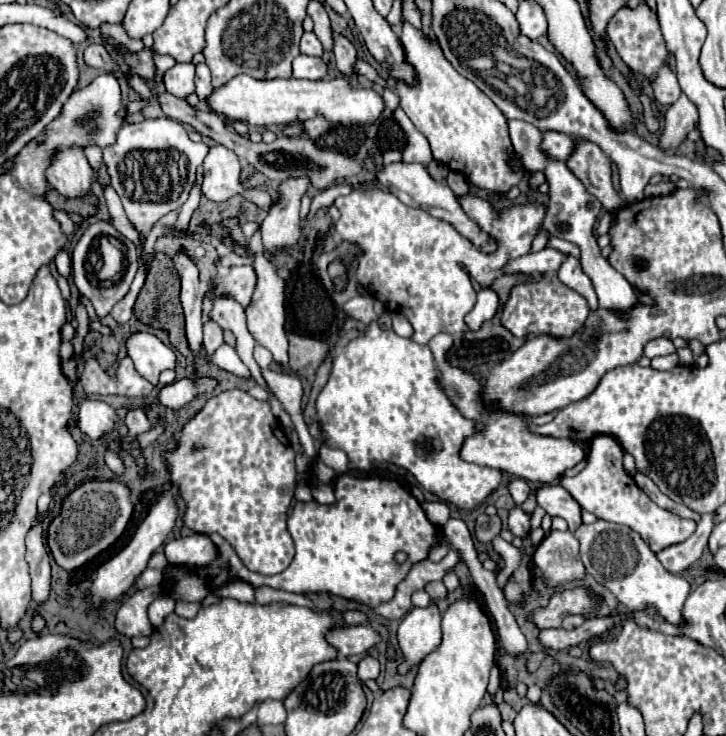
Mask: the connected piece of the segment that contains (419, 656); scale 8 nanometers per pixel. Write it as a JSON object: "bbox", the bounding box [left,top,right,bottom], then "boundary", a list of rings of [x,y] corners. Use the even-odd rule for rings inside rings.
{"bbox":[398,603,440,675],"boundary":[[[436,603],[426,609],[412,607],[398,627],[398,645],[404,661],[398,665],[398,673],[406,675],[412,667],[420,665],[426,655],[438,649],[440,635],[440,613]]]}

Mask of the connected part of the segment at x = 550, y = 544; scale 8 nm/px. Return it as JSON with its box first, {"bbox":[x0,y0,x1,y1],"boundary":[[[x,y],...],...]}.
{"bbox":[532,531,584,585],"boundary":[[[550,531],[536,547],[532,561],[542,571],[548,585],[564,585],[584,577],[578,539],[570,531]]]}

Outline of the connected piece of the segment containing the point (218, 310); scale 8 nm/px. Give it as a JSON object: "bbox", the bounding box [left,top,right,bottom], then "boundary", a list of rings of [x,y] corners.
{"bbox":[210,295,268,389],"boundary":[[[218,295],[218,299],[214,301],[210,319],[216,321],[222,329],[230,329],[234,333],[234,337],[238,341],[238,349],[236,349],[238,357],[250,369],[250,373],[256,379],[256,383],[262,385],[264,389],[268,389],[264,379],[262,379],[262,373],[260,373],[260,369],[258,369],[258,365],[256,365],[256,361],[252,357],[256,341],[252,339],[252,335],[250,335],[250,331],[246,327],[244,307],[238,301],[234,301],[234,297],[230,297],[230,295]]]}

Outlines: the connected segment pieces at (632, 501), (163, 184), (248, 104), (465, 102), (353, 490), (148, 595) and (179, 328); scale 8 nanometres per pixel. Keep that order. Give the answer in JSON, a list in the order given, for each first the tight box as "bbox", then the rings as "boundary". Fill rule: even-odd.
[{"bbox":[560,435,696,553],"boundary":[[[596,435],[592,437],[588,445],[586,455],[586,467],[574,477],[560,477],[560,485],[580,503],[582,509],[594,513],[598,519],[606,519],[612,523],[620,523],[636,531],[654,553],[674,545],[682,543],[696,531],[696,523],[692,519],[682,519],[662,507],[658,507],[632,479],[632,475],[626,473],[622,465],[624,449],[612,435]]]},{"bbox":[102,117,208,239],"boundary":[[[164,117],[164,119],[146,119],[142,123],[130,123],[130,125],[126,123],[120,129],[116,143],[112,147],[106,147],[102,153],[104,153],[104,165],[110,173],[110,183],[120,195],[130,223],[138,229],[138,233],[144,239],[150,227],[160,217],[184,205],[192,189],[196,171],[202,165],[204,157],[208,155],[208,145],[190,141],[186,129],[178,121]],[[150,151],[156,151],[160,155],[160,161],[156,163],[154,175],[148,177],[150,187],[146,187],[146,167],[140,173],[140,153],[146,155]]]},{"bbox":[208,75,384,125],"boundary":[[[238,75],[226,85],[214,89],[208,99],[208,109],[224,115],[230,121],[242,121],[248,125],[284,125],[292,119],[310,119],[312,115],[324,115],[332,123],[342,125],[368,125],[382,115],[384,101],[372,89],[354,89],[346,79],[332,81],[302,81],[302,79],[254,79],[250,75]]]},{"bbox":[396,15,522,193],"boundary":[[[422,15],[422,29],[414,29],[412,25],[404,23],[402,25],[402,35],[400,41],[406,49],[408,61],[416,67],[418,71],[418,87],[408,87],[406,83],[396,81],[396,89],[398,89],[398,97],[400,97],[400,107],[406,111],[406,115],[414,121],[414,125],[420,129],[420,133],[424,133],[424,137],[428,139],[430,147],[432,147],[432,155],[438,163],[448,165],[452,171],[464,173],[468,177],[470,183],[474,183],[476,187],[484,189],[484,191],[496,191],[496,193],[504,193],[510,187],[518,185],[522,179],[522,173],[514,173],[508,163],[506,157],[512,153],[512,143],[508,139],[508,125],[506,125],[506,117],[500,113],[500,109],[492,103],[492,99],[488,99],[472,81],[464,79],[442,55],[438,43],[426,41],[424,35],[430,33],[430,15]]]},{"bbox":[196,473,450,607],"boundary":[[[370,473],[365,477],[336,477],[334,481],[334,495],[336,495],[336,503],[334,505],[322,505],[318,501],[296,501],[296,509],[290,513],[288,517],[288,531],[294,539],[296,545],[296,555],[292,559],[292,563],[288,565],[288,569],[284,569],[278,575],[266,577],[260,573],[252,573],[244,567],[244,563],[238,559],[238,555],[232,551],[232,547],[220,537],[220,535],[212,535],[212,543],[216,545],[216,559],[204,567],[196,567],[196,575],[206,581],[206,585],[212,589],[218,589],[226,583],[232,581],[246,581],[252,587],[272,587],[272,589],[282,589],[282,591],[290,591],[290,593],[332,593],[368,607],[376,607],[380,603],[386,603],[394,597],[394,589],[400,581],[404,581],[404,577],[408,575],[408,571],[412,569],[412,565],[428,559],[428,553],[432,551],[432,547],[436,543],[450,543],[446,537],[440,535],[438,527],[426,517],[422,505],[414,499],[414,495],[409,489],[402,485],[395,478],[379,473]],[[396,551],[406,551],[408,553],[408,561],[400,567],[394,563],[394,553]]]},{"bbox":[116,587,160,639],"boundary":[[[160,587],[136,591],[132,597],[128,597],[116,613],[116,631],[130,639],[150,637],[154,627],[146,615],[146,609],[156,597],[160,597]]]},{"bbox":[134,253,206,359],"boundary":[[[156,253],[154,261],[152,261],[152,267],[148,271],[148,277],[146,277],[146,283],[136,299],[136,305],[134,305],[134,315],[150,325],[150,327],[156,327],[156,329],[164,329],[168,331],[170,335],[170,343],[174,349],[178,349],[184,357],[200,357],[204,359],[206,357],[206,349],[202,347],[198,351],[198,355],[194,355],[188,347],[188,339],[186,339],[186,327],[184,327],[184,315],[182,315],[182,307],[180,307],[180,301],[178,301],[178,295],[180,295],[180,281],[178,281],[178,275],[176,275],[176,267],[174,267],[174,261],[164,255],[164,253]]]}]

